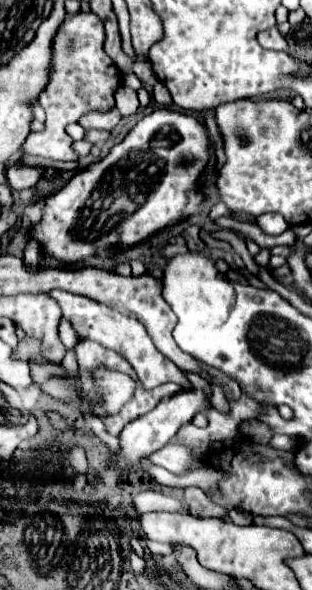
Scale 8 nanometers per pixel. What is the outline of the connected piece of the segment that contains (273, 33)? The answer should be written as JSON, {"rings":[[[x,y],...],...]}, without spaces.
{"rings":[[[269,28],[269,30],[263,30],[257,34],[257,40],[263,48],[267,50],[287,50],[287,40],[285,36],[275,28]]]}

